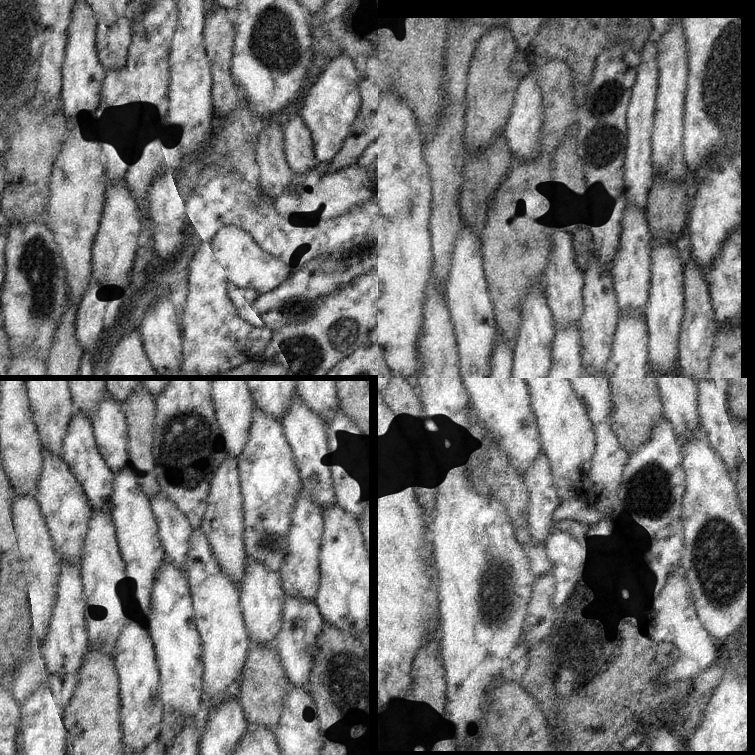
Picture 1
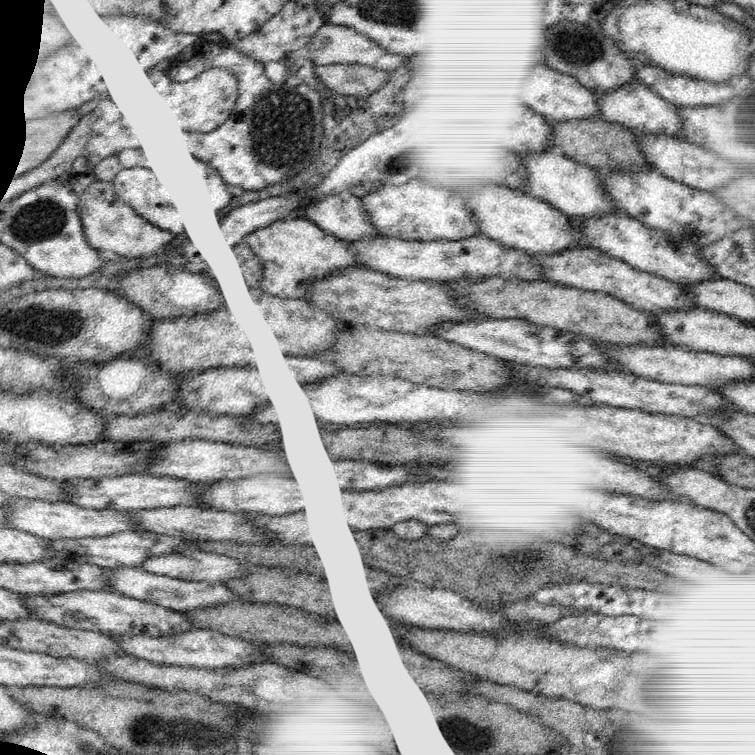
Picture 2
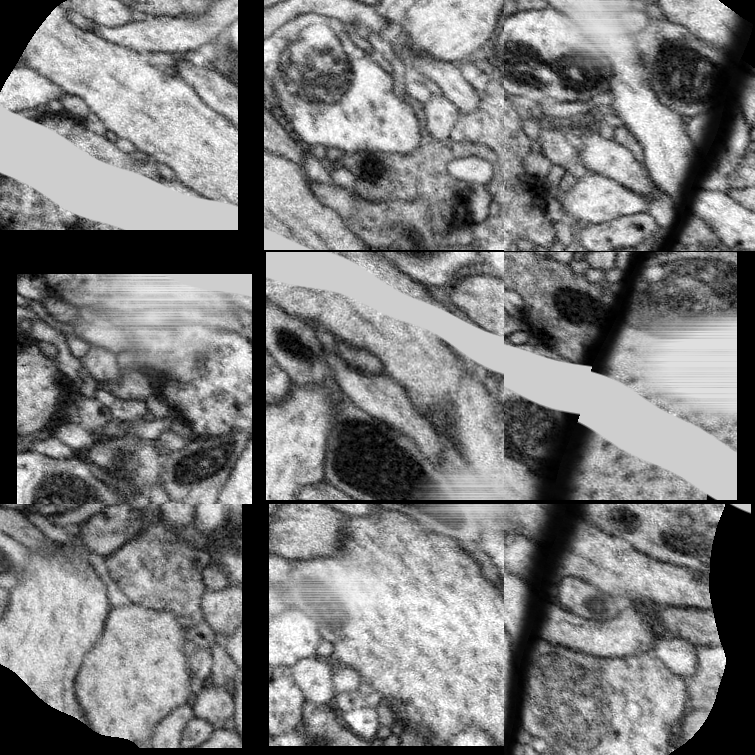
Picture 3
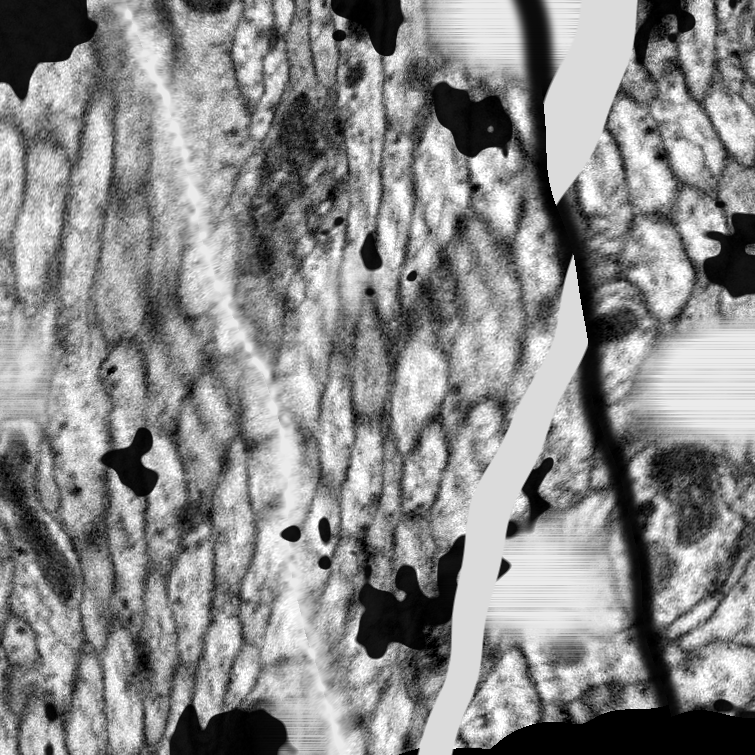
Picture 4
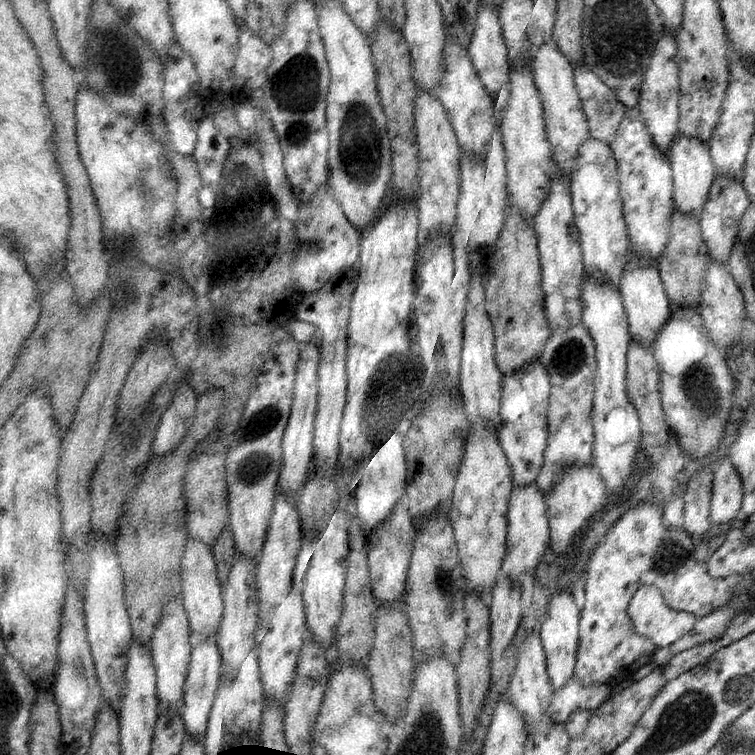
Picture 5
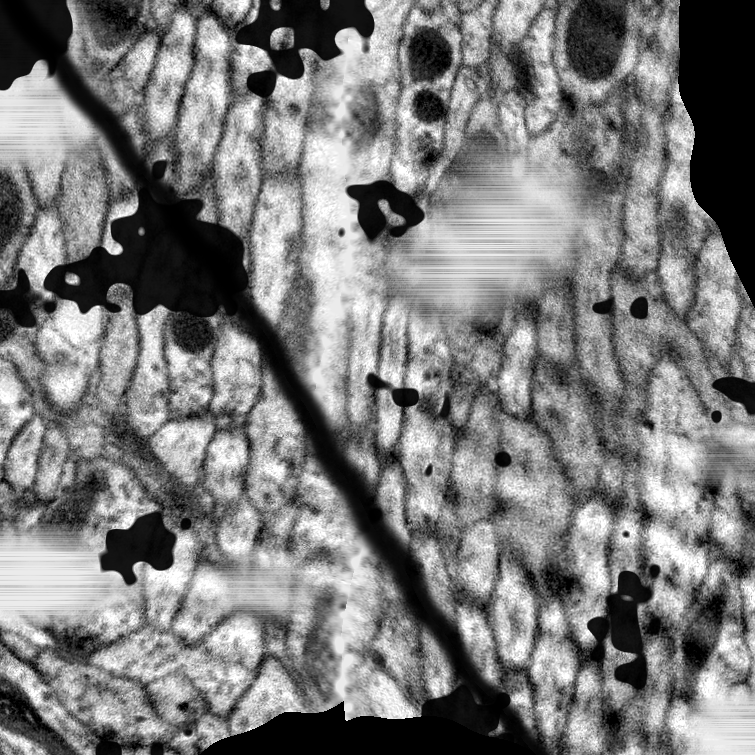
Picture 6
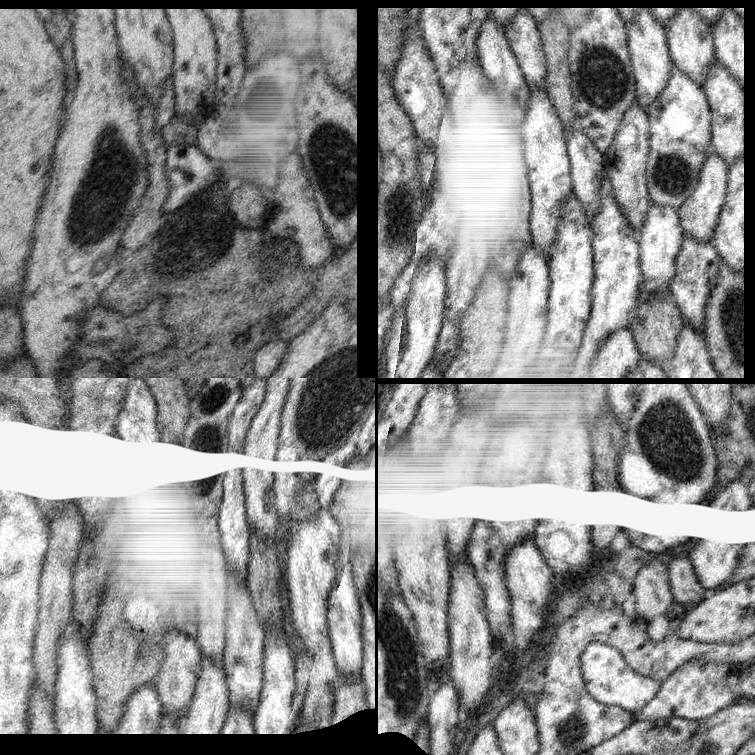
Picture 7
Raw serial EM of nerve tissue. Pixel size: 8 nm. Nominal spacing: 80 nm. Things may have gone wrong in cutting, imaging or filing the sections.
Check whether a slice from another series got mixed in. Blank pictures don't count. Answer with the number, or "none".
3

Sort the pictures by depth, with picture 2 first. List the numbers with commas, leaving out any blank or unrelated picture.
2, 4, 6, 5, 1, 7

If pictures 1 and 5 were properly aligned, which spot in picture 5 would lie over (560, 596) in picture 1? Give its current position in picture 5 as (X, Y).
(215, 193)

